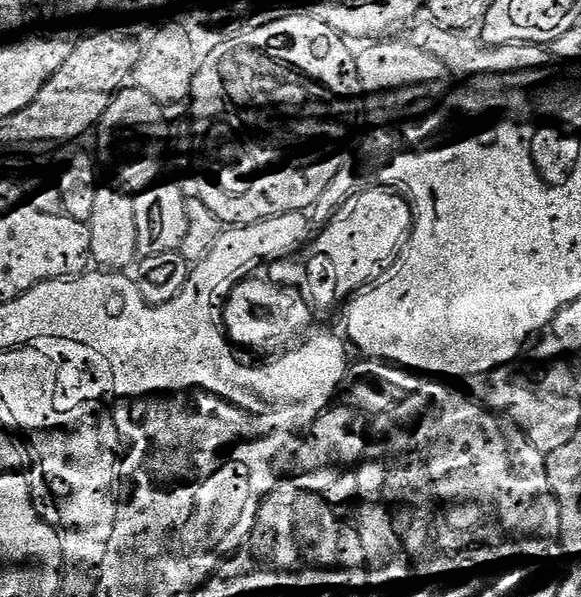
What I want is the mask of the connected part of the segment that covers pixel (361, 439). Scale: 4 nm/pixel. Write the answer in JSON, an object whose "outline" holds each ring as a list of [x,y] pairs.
{"outline":[[[351,406],[336,407],[329,407],[328,411],[323,412],[309,426],[301,439],[300,448],[296,452],[295,467],[297,469],[300,467],[304,471],[298,477],[298,483],[308,492],[327,493],[327,488],[336,480],[331,468],[344,468],[347,464],[359,465],[368,448],[370,424],[365,413],[358,412]]]}

